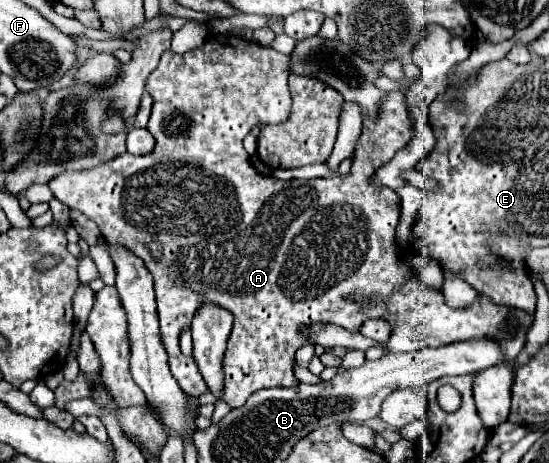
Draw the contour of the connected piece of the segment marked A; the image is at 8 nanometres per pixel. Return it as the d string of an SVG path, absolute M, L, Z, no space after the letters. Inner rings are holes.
M213 34L213 40L195 52L163 52L159 66L151 72L145 86L145 92L153 98L153 112L147 128L157 140L155 150L137 158L124 153L91 170L63 172L49 182L57 200L71 210L83 212L99 226L101 236L109 244L129 248L129 252L139 256L151 272L155 280L161 340L167 348L171 374L183 392L189 396L201 396L205 392L205 380L201 378L195 360L191 356L183 356L179 350L181 330L191 324L195 310L205 302L215 302L235 316L223 358L222 399L231 408L245 404L245 400L261 388L299 384L293 374L293 358L297 348L309 342L303 336L301 326L315 322L331 322L351 332L359 332L359 326L365 320L383 318L392 326L386 344L386 349L392 353L421 350L427 346L439 348L473 338L491 338L503 348L503 362L515 360L523 350L527 330L533 324L531 314L497 306L483 294L479 294L469 308L451 308L445 304L443 294L421 284L415 272L409 272L405 260L399 256L395 236L401 212L399 196L391 188L369 184L369 176L379 166L387 164L413 136L413 122L407 116L405 96L401 92L387 94L379 122L363 122L363 134L353 156L355 162L347 176L283 182L263 176L253 168L249 154L241 144L237 144L237 132L251 132L257 124L279 124L287 120L291 94L285 62L285 54L257 42L245 42L235 34ZM151 240L159 240L165 248L161 262L151 260L151 254L145 248ZM509 316L517 316L519 320L515 332L511 338L497 338L497 334L507 328Z

